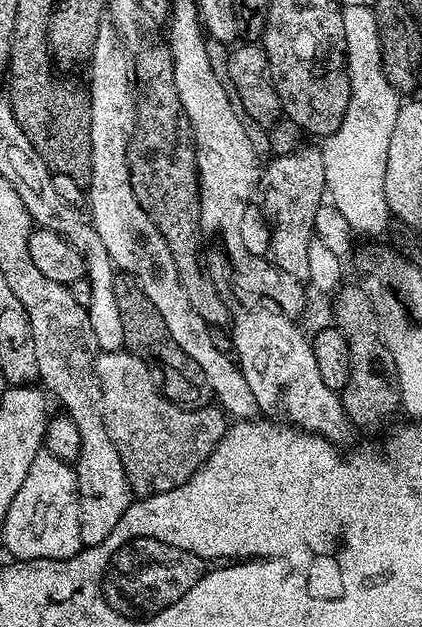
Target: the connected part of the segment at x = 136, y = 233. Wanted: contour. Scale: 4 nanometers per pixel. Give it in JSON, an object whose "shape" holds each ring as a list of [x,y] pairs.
{"shape":[[[103,21],[98,27],[93,53],[87,62],[89,68],[89,116],[91,117],[91,181],[87,184],[87,210],[103,249],[112,257],[114,264],[124,274],[133,276],[143,289],[143,293],[152,296],[153,302],[161,308],[166,322],[172,328],[177,342],[185,350],[200,360],[213,383],[220,392],[225,406],[229,407],[226,416],[237,421],[258,418],[259,412],[255,393],[249,392],[245,380],[226,363],[221,355],[214,351],[210,328],[201,324],[194,315],[188,301],[191,291],[184,288],[180,281],[179,269],[175,269],[175,257],[167,249],[167,241],[155,229],[151,217],[139,205],[131,187],[129,172],[129,136],[135,122],[137,107],[137,74],[133,71],[133,55],[126,46],[113,24]]]}

